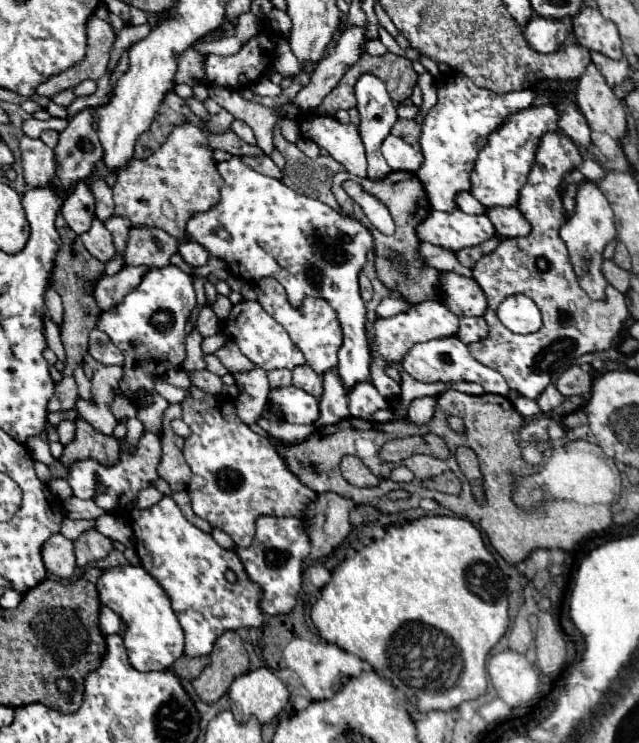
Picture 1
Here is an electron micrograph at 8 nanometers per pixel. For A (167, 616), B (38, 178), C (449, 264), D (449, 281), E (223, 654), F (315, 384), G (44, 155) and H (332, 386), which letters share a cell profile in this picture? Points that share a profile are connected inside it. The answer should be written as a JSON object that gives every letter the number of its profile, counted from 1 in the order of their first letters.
{"A":1,"B":2,"C":3,"D":4,"E":5,"F":6,"G":2,"H":7}

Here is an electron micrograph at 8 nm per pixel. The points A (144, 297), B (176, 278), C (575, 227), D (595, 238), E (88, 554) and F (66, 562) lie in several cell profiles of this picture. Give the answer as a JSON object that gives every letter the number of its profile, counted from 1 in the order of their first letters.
{"A":1,"B":1,"C":2,"D":2,"E":3,"F":4}

